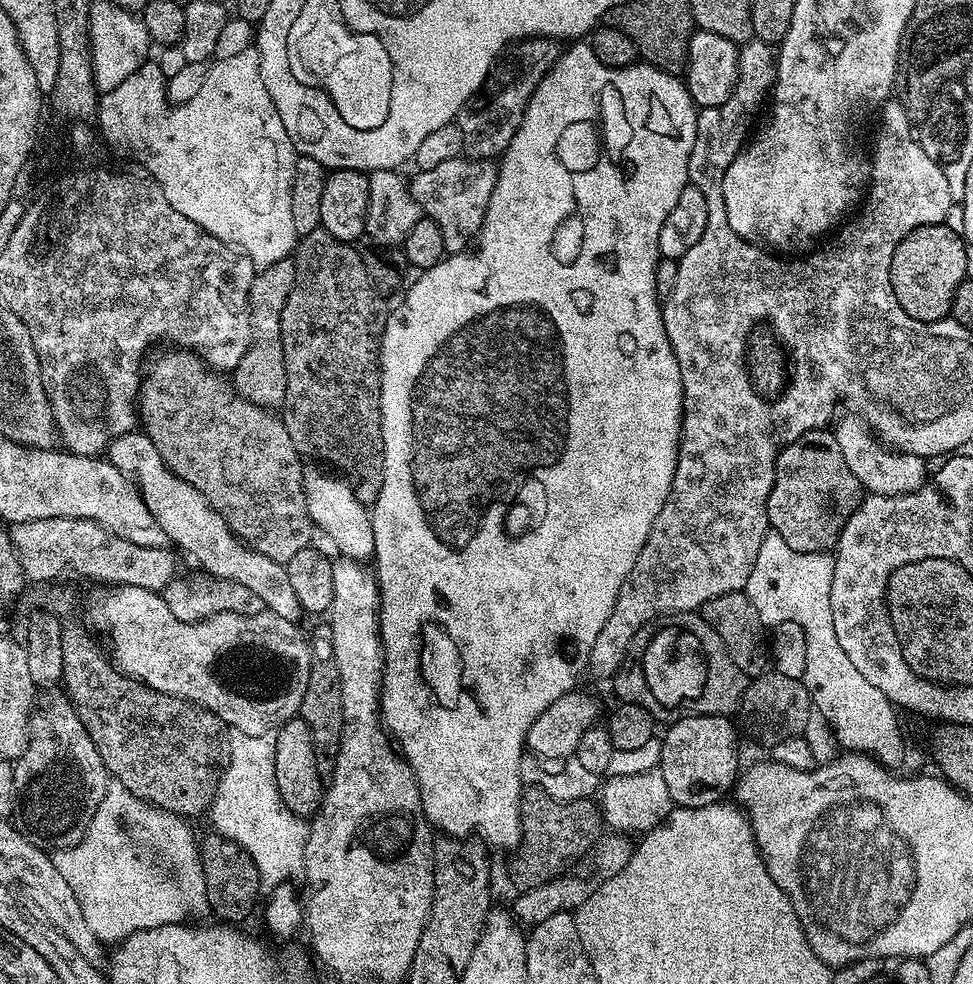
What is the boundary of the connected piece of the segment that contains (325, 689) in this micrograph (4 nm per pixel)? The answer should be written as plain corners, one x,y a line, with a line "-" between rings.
324,622
318,625
313,630
312,636
310,632
308,649
312,655
310,682
306,686
306,694
302,698
298,716
306,722
306,726
310,726
310,738
314,738
314,762
318,762
318,774
321,778
330,778
334,774
342,742
342,694
338,666
334,662
331,623

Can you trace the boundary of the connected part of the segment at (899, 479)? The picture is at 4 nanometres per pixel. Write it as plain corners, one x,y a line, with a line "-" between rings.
847,415
848,416
842,417
841,420
839,417
839,419
835,421
834,431
836,434
836,441
838,442
838,447
842,449
842,458
846,458
846,466
850,466
850,471
854,473
854,478
858,478
858,482
865,493
874,496
902,496
904,494
916,492
926,483
930,476
930,468
928,472
927,466
924,465
927,464
925,457
889,450
876,439
868,425
864,423
859,415

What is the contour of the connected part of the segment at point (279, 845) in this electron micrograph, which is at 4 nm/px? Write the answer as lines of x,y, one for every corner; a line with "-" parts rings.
233,731
230,739
230,762
216,788
210,809
211,831
246,849
258,870
261,885
268,890
277,889
289,883
295,872
297,875
301,871
309,821
295,816
280,797
274,774
275,731
260,736

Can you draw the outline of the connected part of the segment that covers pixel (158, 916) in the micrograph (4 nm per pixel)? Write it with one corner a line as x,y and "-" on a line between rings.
115,782
109,783
106,794
86,830
86,834
74,846
59,849
52,856
54,866
58,866
58,874
66,878
70,886
122,886
126,888
126,900
122,906
116,906
116,912
110,920
104,920
94,934
105,946
115,946
130,934
161,928
167,924
185,923
195,912
209,911
204,867
200,861
198,836
192,833
187,819
176,816
161,808
147,804
142,798
130,794
126,786

